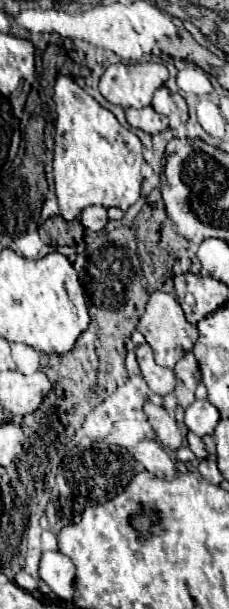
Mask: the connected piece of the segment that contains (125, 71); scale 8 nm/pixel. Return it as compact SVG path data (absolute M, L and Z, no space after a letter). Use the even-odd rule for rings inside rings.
M114 63L100 77L100 93L124 109L142 109L166 79L168 69L162 63Z

